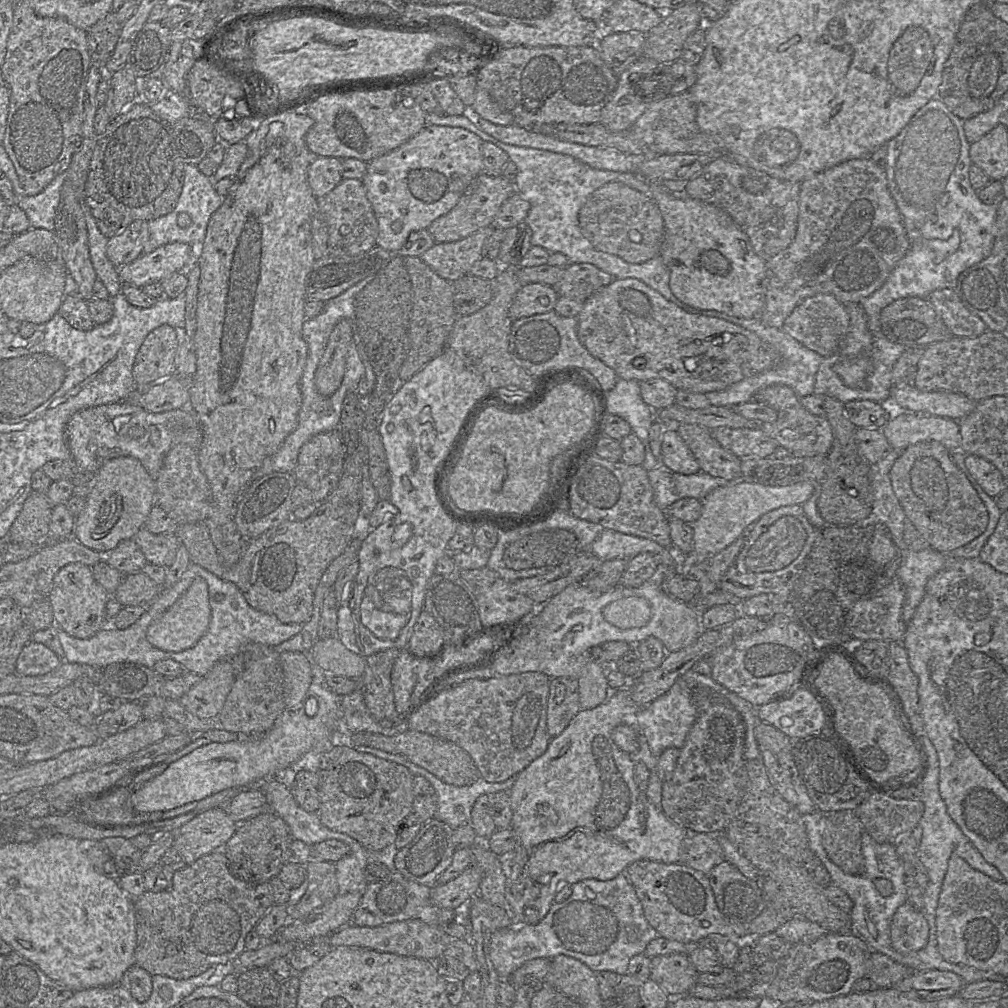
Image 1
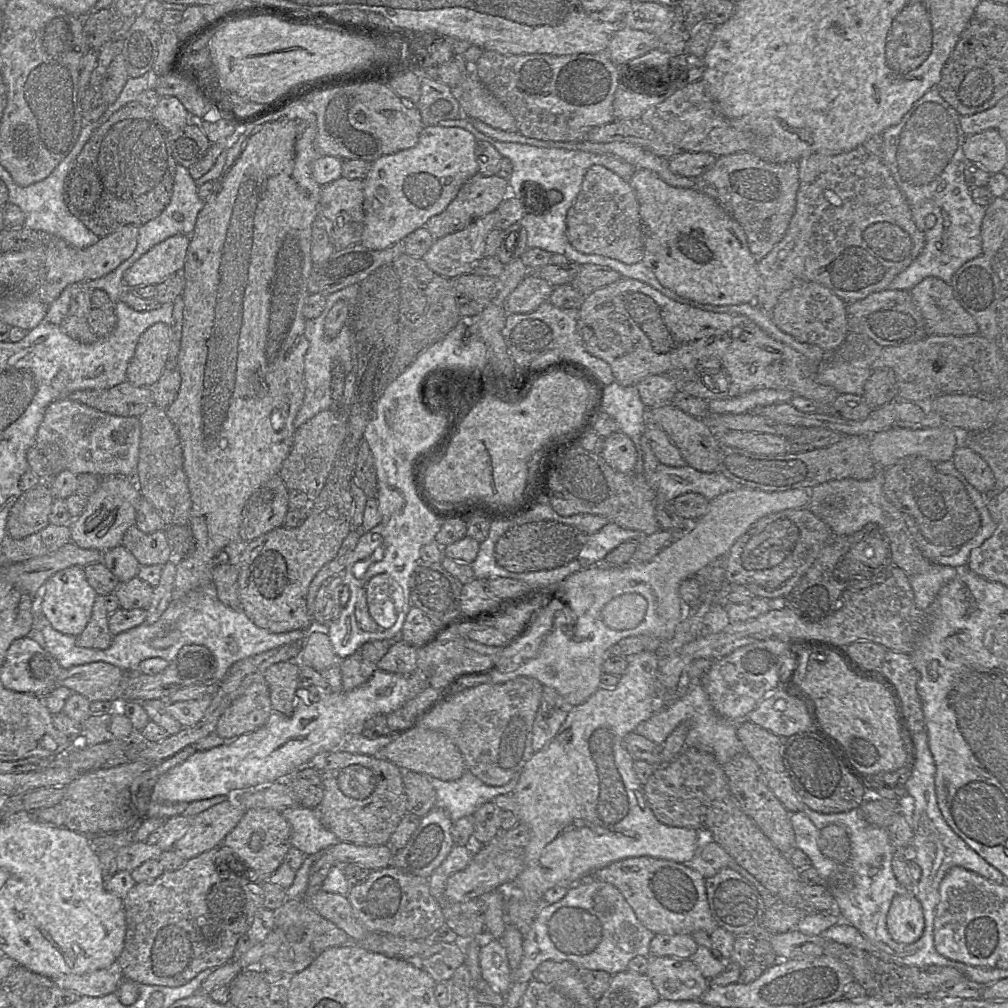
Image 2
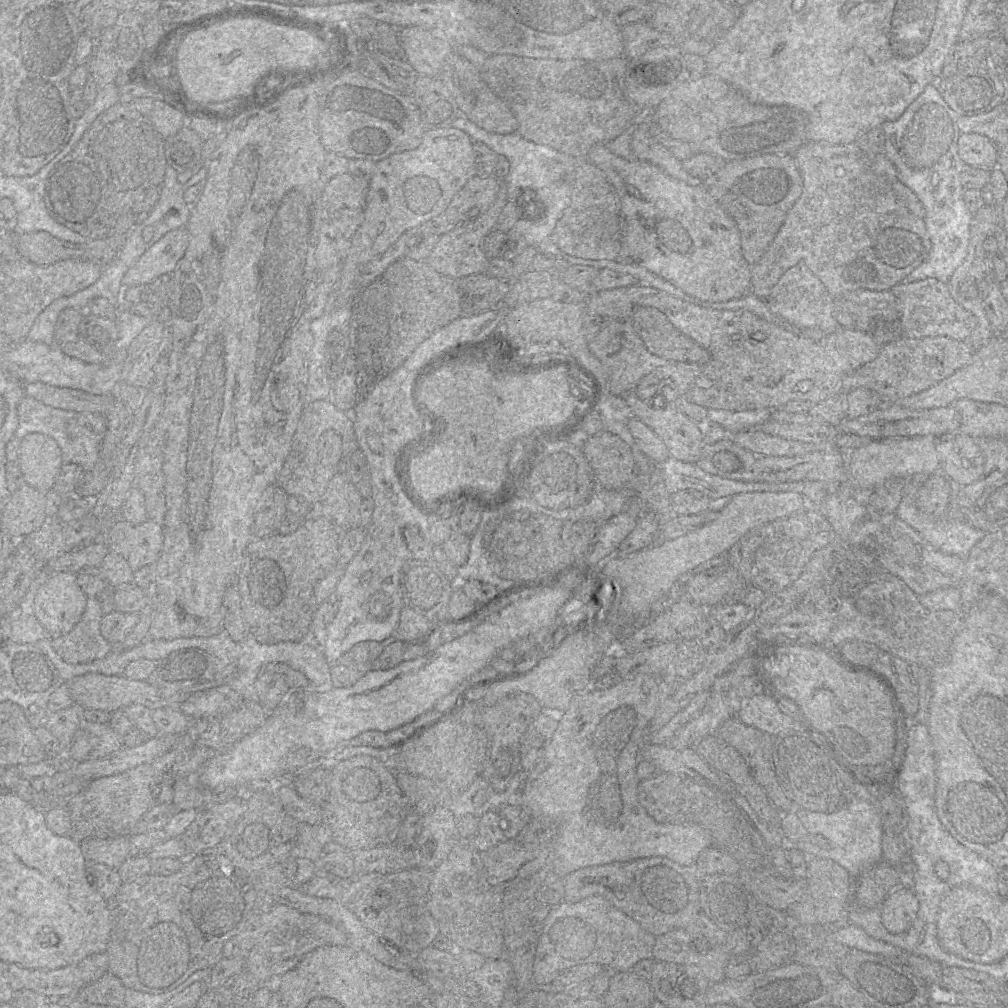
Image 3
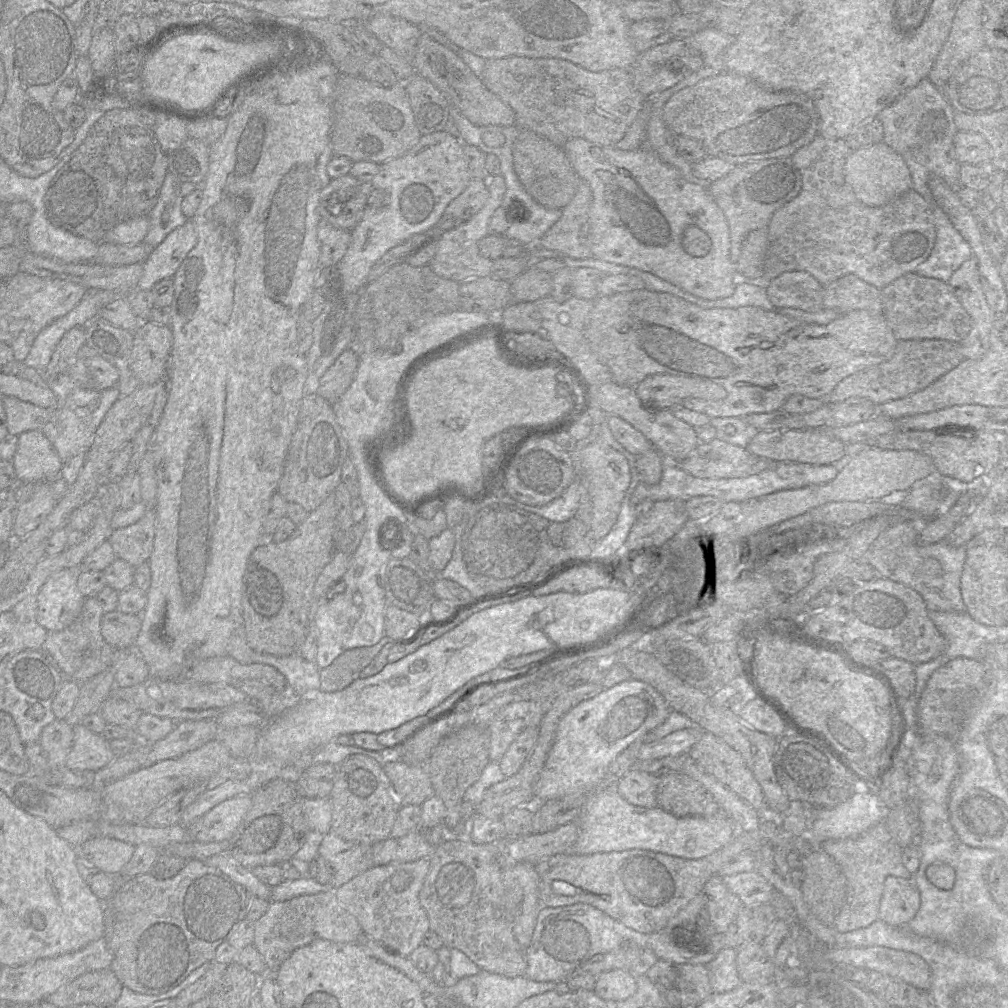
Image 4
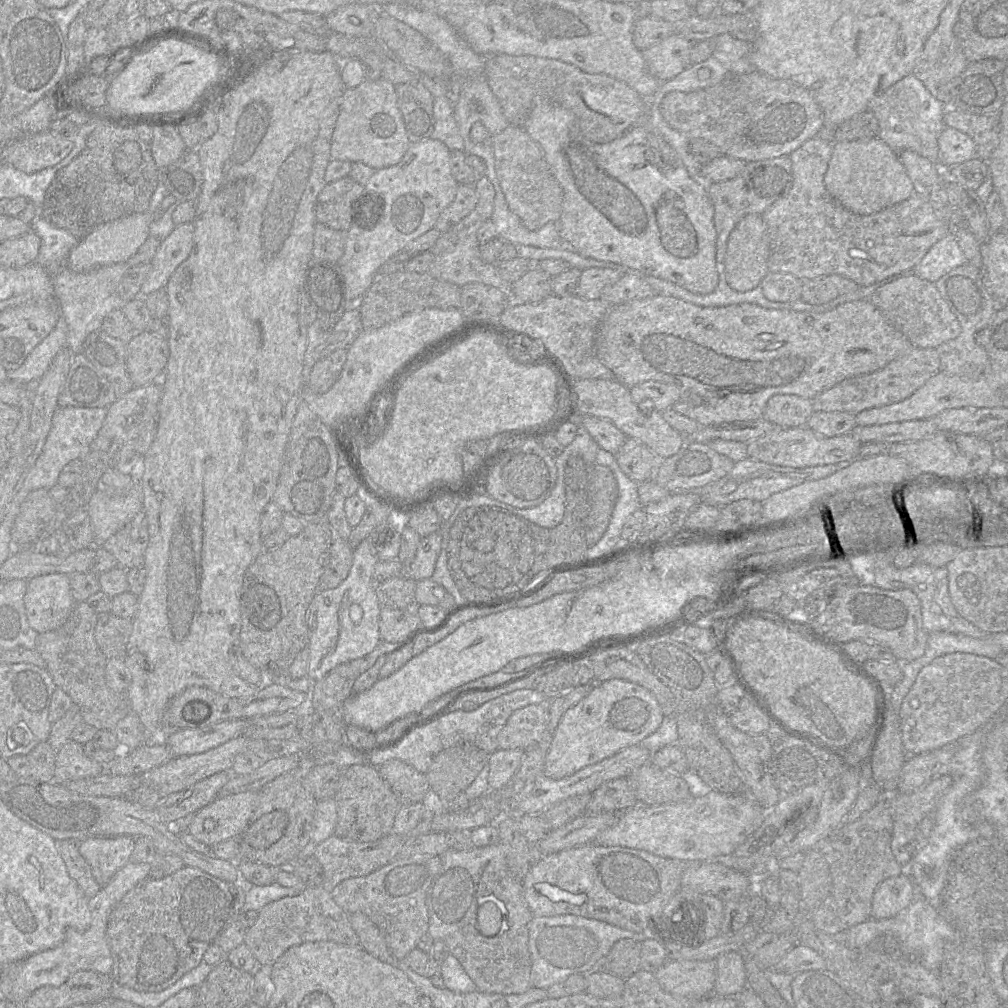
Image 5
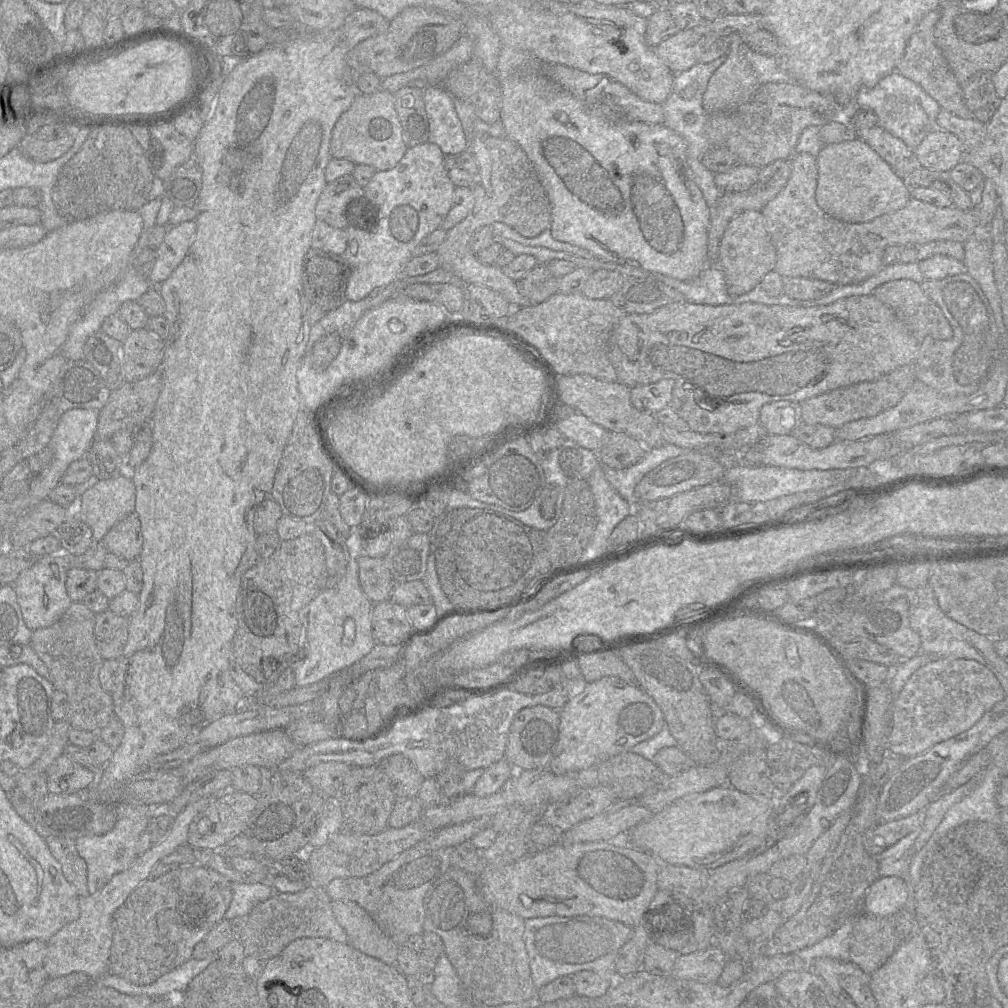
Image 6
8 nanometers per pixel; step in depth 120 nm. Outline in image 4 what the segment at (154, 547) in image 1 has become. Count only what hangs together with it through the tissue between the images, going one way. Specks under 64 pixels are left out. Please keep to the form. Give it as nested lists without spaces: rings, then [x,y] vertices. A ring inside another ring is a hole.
[[[146,511],[136,523],[113,530],[108,538],[116,559],[129,563],[134,569],[148,563],[155,536],[154,512]]]

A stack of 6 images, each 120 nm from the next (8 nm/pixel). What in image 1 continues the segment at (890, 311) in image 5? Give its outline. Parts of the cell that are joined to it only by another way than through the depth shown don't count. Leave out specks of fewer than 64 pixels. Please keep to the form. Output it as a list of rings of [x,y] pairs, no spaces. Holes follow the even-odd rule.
[[[954,289],[935,290],[927,297],[927,300],[952,335],[975,338],[989,331],[978,316],[964,307]]]

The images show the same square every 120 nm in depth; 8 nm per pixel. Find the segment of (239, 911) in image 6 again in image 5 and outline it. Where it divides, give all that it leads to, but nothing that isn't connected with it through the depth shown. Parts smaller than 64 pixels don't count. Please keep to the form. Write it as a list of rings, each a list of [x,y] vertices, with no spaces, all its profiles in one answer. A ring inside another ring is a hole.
[[[276,882],[266,886],[247,885],[242,912],[259,911],[273,901],[299,895],[305,888],[303,883],[299,883],[296,887],[284,887]]]

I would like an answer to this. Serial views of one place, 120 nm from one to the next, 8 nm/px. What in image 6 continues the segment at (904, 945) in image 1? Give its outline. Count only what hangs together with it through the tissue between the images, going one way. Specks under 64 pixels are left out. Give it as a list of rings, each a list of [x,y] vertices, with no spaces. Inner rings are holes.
[[[880,876],[865,895],[863,911],[876,916],[889,916],[909,904],[912,904],[912,897],[902,878]]]

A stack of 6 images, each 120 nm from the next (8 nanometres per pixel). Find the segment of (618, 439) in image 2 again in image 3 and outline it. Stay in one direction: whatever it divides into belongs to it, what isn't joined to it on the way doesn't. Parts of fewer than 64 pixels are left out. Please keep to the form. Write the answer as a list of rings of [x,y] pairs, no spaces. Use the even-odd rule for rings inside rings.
[[[603,430],[589,437],[582,452],[599,488],[631,487],[634,457],[629,445],[620,437]]]

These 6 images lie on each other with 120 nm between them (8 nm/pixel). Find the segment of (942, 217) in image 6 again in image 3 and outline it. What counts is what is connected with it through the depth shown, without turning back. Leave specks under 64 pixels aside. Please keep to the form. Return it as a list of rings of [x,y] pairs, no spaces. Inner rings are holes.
[[[807,141],[797,149],[794,158],[802,177],[803,191],[767,251],[751,266],[752,294],[766,300],[781,276],[797,264],[804,264],[834,298],[857,289],[888,291],[926,259],[931,241],[922,203],[898,177],[876,174],[855,142],[831,144]]]

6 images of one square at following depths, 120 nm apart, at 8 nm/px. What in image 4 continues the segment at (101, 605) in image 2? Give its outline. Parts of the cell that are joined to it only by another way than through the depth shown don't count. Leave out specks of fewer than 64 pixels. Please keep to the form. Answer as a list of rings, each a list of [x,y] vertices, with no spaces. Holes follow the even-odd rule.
[[[96,597],[84,601],[81,613],[66,629],[49,632],[41,647],[56,661],[59,670],[71,681],[84,683],[104,671],[112,663],[114,649],[101,634],[101,620],[104,612]]]

